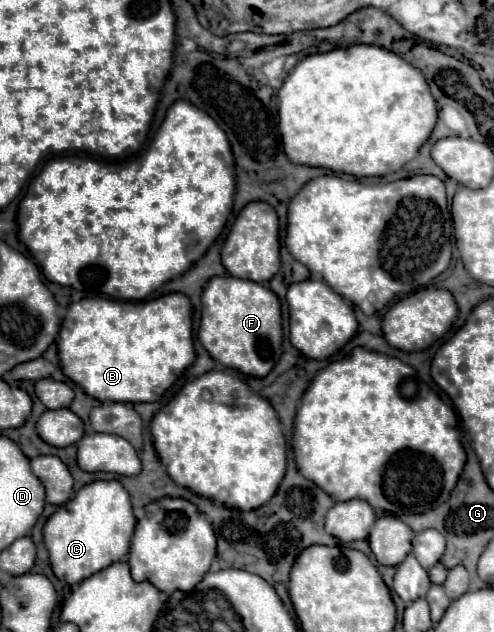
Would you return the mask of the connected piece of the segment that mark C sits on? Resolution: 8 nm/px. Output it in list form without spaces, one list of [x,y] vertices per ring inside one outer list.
[[[116,480],[86,484],[70,502],[60,506],[44,524],[44,544],[58,580],[78,584],[80,580],[118,562],[130,550],[130,538],[136,526],[130,494]]]

